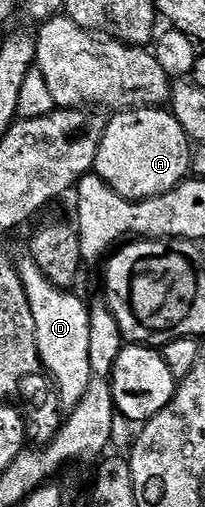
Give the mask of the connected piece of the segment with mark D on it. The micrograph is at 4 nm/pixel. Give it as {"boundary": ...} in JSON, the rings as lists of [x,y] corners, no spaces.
{"boundary":[[[19,260],[16,268],[22,280],[24,291],[28,295],[28,303],[32,307],[32,319],[36,323],[36,347],[42,360],[42,368],[56,386],[59,402],[73,403],[79,401],[84,397],[84,391],[88,391],[88,383],[92,379],[92,363],[88,359],[88,347],[92,336],[90,309],[77,297],[77,292],[57,289],[51,283],[50,278],[42,274],[42,268],[35,261]]]}

